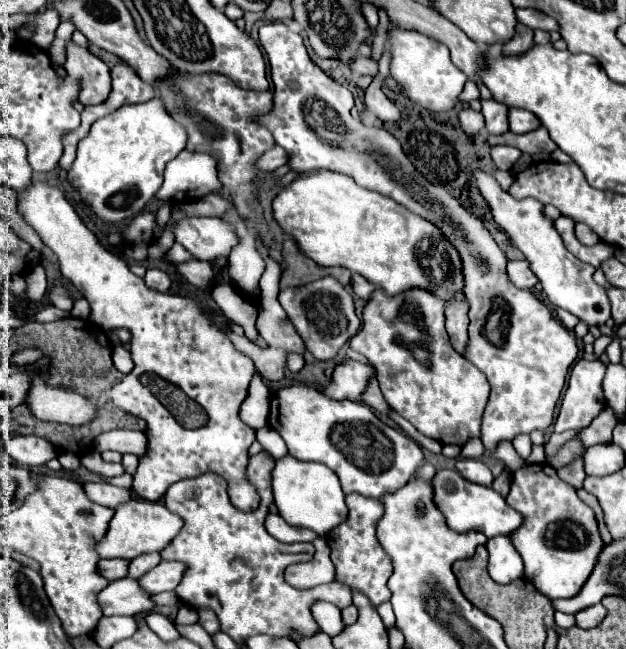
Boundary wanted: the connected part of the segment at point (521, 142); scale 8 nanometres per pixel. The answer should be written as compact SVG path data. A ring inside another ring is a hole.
M538 128L534 132L528 132L528 134L512 134L512 132L506 132L506 134L500 134L500 136L488 136L488 144L490 146L498 146L498 144L506 144L506 146L514 146L514 148L520 148L522 152L534 156L534 154L540 154L540 152L554 152L556 150L556 144L550 140L548 136L548 130L546 128Z

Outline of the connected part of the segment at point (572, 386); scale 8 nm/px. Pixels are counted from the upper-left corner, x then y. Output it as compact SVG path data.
M578 360L570 370L568 386L560 404L554 431L562 433L588 426L604 408L604 364L600 360Z

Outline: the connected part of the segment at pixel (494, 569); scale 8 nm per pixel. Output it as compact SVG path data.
M494 536L486 544L490 552L490 564L488 572L490 576L500 584L510 584L516 578L522 578L524 564L508 536Z

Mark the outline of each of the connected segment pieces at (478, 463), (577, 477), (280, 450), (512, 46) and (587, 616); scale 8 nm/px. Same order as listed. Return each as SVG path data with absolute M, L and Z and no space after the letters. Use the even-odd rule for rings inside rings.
M460 458L456 462L456 470L472 484L482 484L482 486L492 486L494 482L494 476L492 472L488 470L488 466L482 462L482 460L466 460L466 458Z
M578 456L574 462L558 468L558 476L560 476L564 482L572 484L574 488L582 488L582 482L584 482L584 478L586 478L582 456Z
M264 426L256 432L256 440L262 444L262 448L272 454L274 458L280 458L280 456L286 456L288 450L286 450L286 444L284 440L280 440L280 436L276 432L272 432L270 426Z
M518 24L516 26L516 36L510 42L502 44L502 54L506 54L506 56L520 56L526 50L530 50L532 46L534 46L532 30L526 28L524 24Z
M594 604L592 608L584 608L584 610L576 612L574 616L576 616L576 626L588 630L588 628L596 628L604 620L606 608L602 604Z

